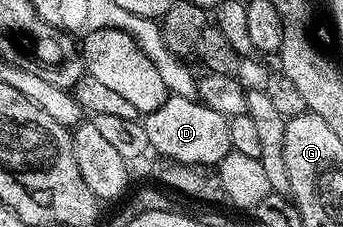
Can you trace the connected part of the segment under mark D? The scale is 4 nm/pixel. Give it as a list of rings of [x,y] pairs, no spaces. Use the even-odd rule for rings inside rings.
[[[170,95],[163,106],[144,113],[143,123],[147,130],[149,148],[172,160],[216,166],[231,150],[227,117],[211,110],[197,98],[188,100],[182,96]]]

